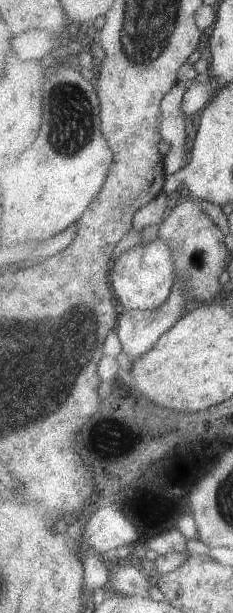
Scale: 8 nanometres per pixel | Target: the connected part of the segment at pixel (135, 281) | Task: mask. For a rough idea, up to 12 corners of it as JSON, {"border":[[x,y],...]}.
{"border":[[161,238],[123,252],[111,284],[125,309],[159,310],[175,256]]}

